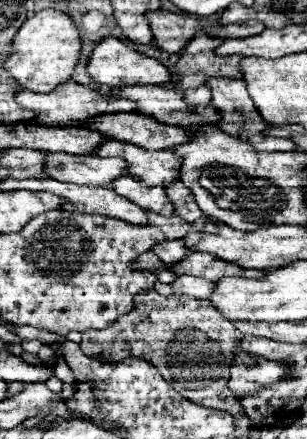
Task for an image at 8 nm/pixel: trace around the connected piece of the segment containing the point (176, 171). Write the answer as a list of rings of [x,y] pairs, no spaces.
[[[110,140],[98,156],[120,156],[122,160],[130,162],[130,174],[142,178],[146,186],[166,186],[180,178],[182,158],[172,150],[144,150],[134,144]]]

